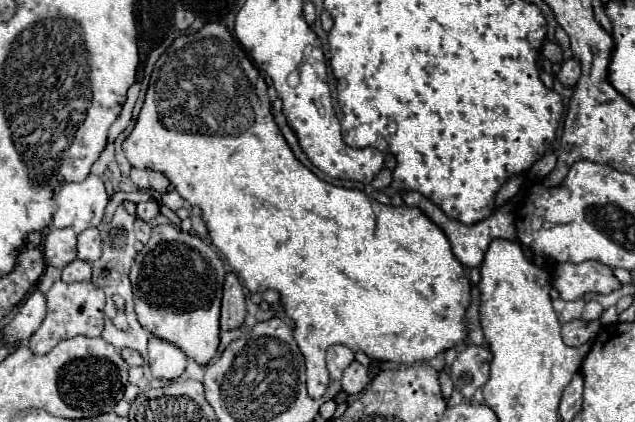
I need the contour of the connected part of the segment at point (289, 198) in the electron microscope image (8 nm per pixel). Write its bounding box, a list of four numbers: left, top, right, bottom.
[123,24,471,400]

